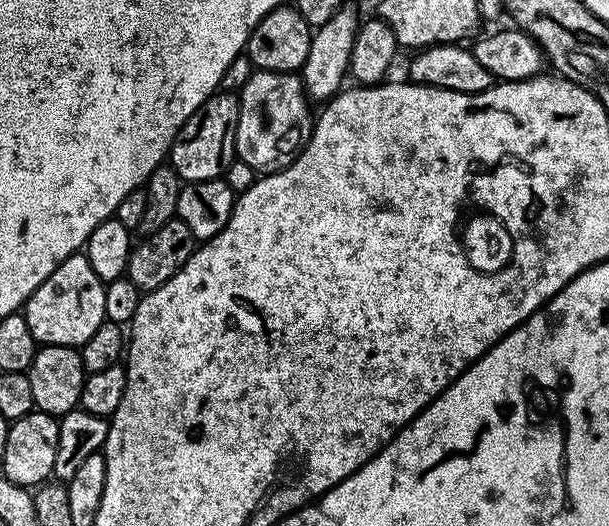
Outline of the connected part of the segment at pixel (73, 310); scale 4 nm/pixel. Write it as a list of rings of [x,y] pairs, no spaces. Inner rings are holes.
[[[79,268],[79,276],[83,276],[83,280],[75,280],[75,284],[67,284],[67,288],[59,288],[59,292],[47,292],[47,288],[39,286],[34,291],[23,308],[35,308],[35,312],[23,312],[27,326],[35,324],[35,328],[29,328],[29,332],[35,338],[36,343],[40,343],[43,336],[47,336],[46,345],[63,345],[80,348],[89,340],[90,335],[97,330],[105,316],[105,288],[106,283],[99,278],[92,270],[91,272],[83,272],[83,268]],[[51,296],[59,296],[59,304],[55,304],[55,300],[51,300]]]

